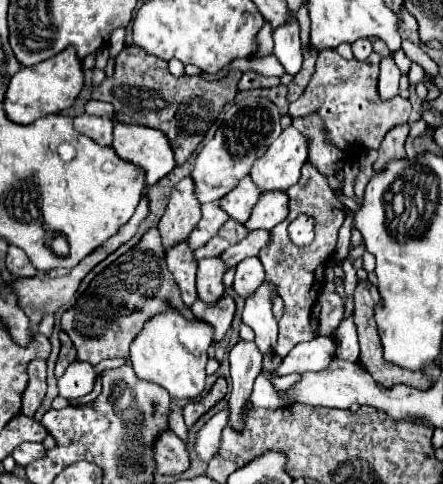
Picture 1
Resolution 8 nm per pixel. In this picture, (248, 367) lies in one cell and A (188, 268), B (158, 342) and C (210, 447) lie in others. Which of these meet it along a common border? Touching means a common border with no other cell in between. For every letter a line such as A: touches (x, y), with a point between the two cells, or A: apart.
A: apart
B: apart
C: touches (228, 415)

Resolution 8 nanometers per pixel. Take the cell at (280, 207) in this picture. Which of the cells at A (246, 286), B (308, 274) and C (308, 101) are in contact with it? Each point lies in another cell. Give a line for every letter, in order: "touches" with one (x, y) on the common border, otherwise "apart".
A: apart
B: touches (287, 212)
C: apart

